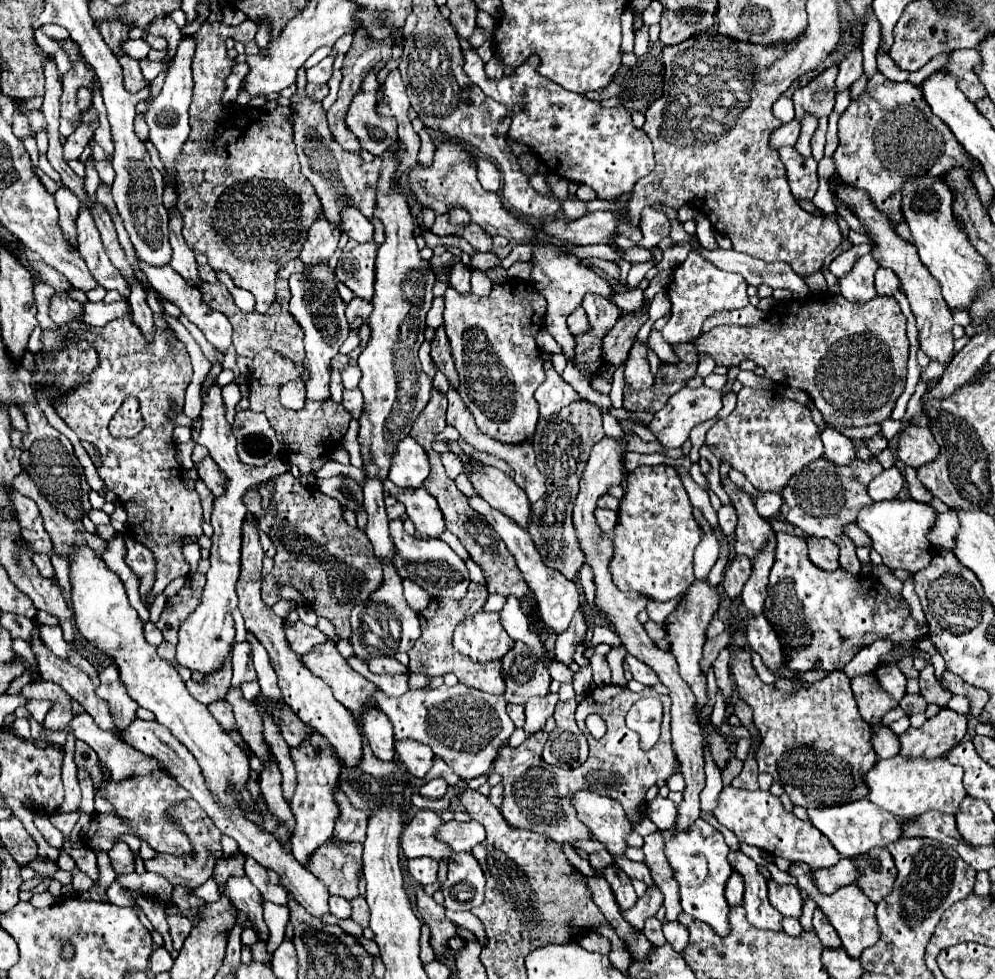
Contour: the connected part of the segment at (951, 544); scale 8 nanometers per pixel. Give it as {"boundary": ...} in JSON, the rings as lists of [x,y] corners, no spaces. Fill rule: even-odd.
{"boundary":[[[948,509],[946,513],[940,513],[936,519],[936,525],[932,527],[928,539],[932,545],[940,547],[940,549],[948,549],[952,551],[956,547],[956,533],[960,531],[960,523],[958,523],[958,513]]]}

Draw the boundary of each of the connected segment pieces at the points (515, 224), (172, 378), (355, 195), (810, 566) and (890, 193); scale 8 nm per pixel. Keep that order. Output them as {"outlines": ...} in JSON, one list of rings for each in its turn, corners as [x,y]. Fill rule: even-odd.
{"outlines":[[[[456,139],[436,141],[434,147],[436,149],[434,149],[432,165],[422,167],[420,163],[416,163],[408,173],[412,195],[424,209],[428,207],[436,215],[442,215],[442,213],[448,213],[448,209],[456,209],[456,205],[460,205],[460,209],[468,209],[468,215],[472,217],[472,221],[478,223],[490,235],[504,235],[504,237],[514,239],[518,243],[534,237],[534,231],[526,221],[518,219],[516,215],[510,215],[504,209],[498,193],[488,193],[478,183],[476,161],[474,161],[472,153],[460,141],[456,141]]],[[[132,315],[114,319],[102,329],[76,333],[76,337],[84,337],[94,345],[100,365],[88,379],[82,379],[82,385],[72,395],[56,397],[54,409],[82,441],[90,441],[100,449],[102,465],[98,467],[98,475],[102,477],[104,485],[122,501],[122,507],[128,513],[128,531],[156,557],[156,583],[148,599],[154,601],[154,597],[162,593],[172,579],[188,573],[180,537],[202,535],[204,519],[200,497],[182,483],[182,467],[174,459],[174,425],[168,423],[166,417],[170,401],[174,401],[178,407],[184,403],[184,393],[192,379],[192,363],[180,341],[176,345],[168,345],[168,339],[176,339],[174,333],[156,329],[154,343],[148,345],[140,329],[132,323]],[[126,397],[138,399],[146,425],[130,439],[114,439],[108,433],[108,421],[114,417]]],[[[300,67],[298,71],[298,91],[292,95],[292,107],[296,109],[298,117],[294,117],[294,141],[298,147],[298,159],[304,177],[314,185],[322,207],[324,215],[332,225],[340,225],[340,209],[344,209],[344,199],[350,201],[350,205],[356,205],[364,217],[372,217],[376,209],[376,181],[380,179],[380,157],[374,157],[374,161],[366,163],[360,155],[344,151],[340,143],[332,137],[326,121],[326,113],[322,111],[320,103],[314,103],[312,99],[306,97],[304,87],[306,87],[306,69]]],[[[776,533],[776,563],[770,571],[768,597],[764,603],[764,615],[778,631],[782,645],[786,649],[788,661],[786,667],[792,671],[808,671],[808,669],[842,669],[862,647],[874,643],[876,639],[892,639],[900,641],[916,641],[920,635],[928,631],[928,627],[918,625],[908,611],[906,601],[896,601],[890,593],[870,575],[850,575],[842,567],[836,573],[828,573],[818,569],[806,553],[806,539],[794,533]]],[[[876,73],[870,81],[862,97],[842,113],[838,121],[838,135],[840,135],[840,145],[834,153],[834,165],[836,171],[848,187],[856,187],[868,193],[870,201],[876,203],[876,209],[882,211],[892,223],[902,223],[904,215],[900,213],[900,185],[908,181],[908,177],[924,177],[930,175],[932,179],[942,179],[948,169],[964,167],[968,177],[972,177],[972,167],[974,161],[972,157],[964,151],[964,147],[954,139],[954,133],[948,129],[944,121],[940,121],[930,109],[928,103],[922,97],[922,91],[912,85],[910,81],[896,83],[886,79],[882,73]]]]}

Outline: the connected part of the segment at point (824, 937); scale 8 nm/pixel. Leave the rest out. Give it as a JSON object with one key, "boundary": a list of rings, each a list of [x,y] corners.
{"boundary":[[[820,909],[814,911],[814,931],[820,937],[824,947],[828,947],[828,949],[840,949],[840,937],[834,931],[834,927],[828,923],[824,913],[820,913]]]}

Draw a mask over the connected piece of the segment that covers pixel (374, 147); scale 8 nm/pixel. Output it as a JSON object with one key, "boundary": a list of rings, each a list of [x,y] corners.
{"boundary":[[[379,62],[374,69],[362,79],[360,91],[354,95],[346,123],[350,131],[358,137],[362,147],[370,151],[372,155],[384,153],[392,141],[398,141],[396,133],[396,119],[394,117],[382,117],[376,113],[376,101],[378,101],[378,88],[380,84],[377,81],[377,73],[385,67],[386,63]]]}

